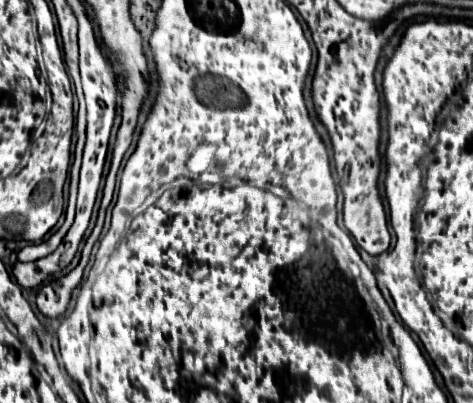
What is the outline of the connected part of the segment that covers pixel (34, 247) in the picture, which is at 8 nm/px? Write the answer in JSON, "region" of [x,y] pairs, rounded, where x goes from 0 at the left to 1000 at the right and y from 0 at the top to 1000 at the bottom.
{"region":[[[127,566],[127,571],[123,571],[118,581],[110,581],[101,596],[93,596],[93,600],[85,600],[85,605],[59,605],[55,615],[42,620],[38,645],[42,645],[42,650],[72,650],[72,645],[85,645],[85,640],[110,630],[110,625],[123,615],[123,605],[131,600],[135,586],[140,586],[140,566]]]}

